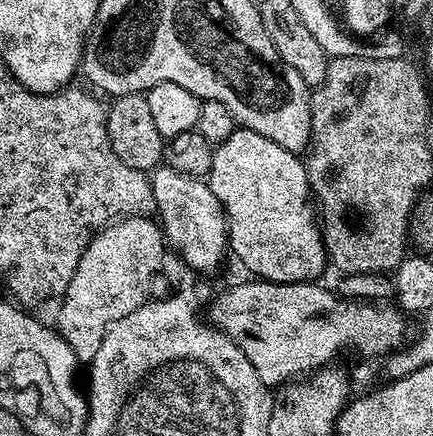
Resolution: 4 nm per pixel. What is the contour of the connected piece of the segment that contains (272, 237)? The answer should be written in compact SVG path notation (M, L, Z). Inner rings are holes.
M237 128L229 140L215 147L213 168L205 179L213 196L223 206L227 220L227 241L230 253L239 257L247 270L252 270L256 279L264 282L315 282L323 269L328 269L327 250L323 247L323 231L313 205L311 185L307 168L300 155L273 144L265 136L252 130Z

